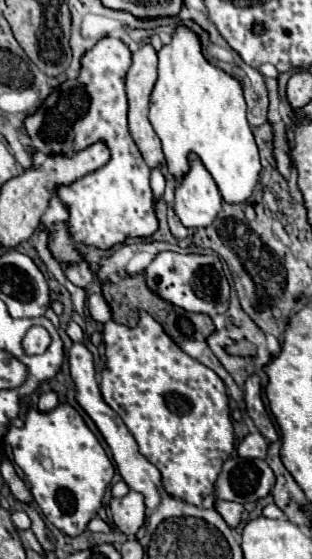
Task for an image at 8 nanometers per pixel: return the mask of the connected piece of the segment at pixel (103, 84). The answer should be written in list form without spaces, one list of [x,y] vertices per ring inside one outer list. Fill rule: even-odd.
[[[107,36],[81,58],[79,86],[65,88],[63,84],[61,90],[53,92],[53,98],[49,96],[35,114],[25,118],[25,130],[33,150],[73,156],[99,140],[109,146],[111,160],[107,166],[57,190],[57,196],[69,208],[69,230],[75,242],[95,248],[111,248],[121,244],[127,236],[145,238],[157,230],[153,192],[149,186],[151,170],[145,166],[127,126],[125,74],[129,66],[129,46],[119,38]]]

